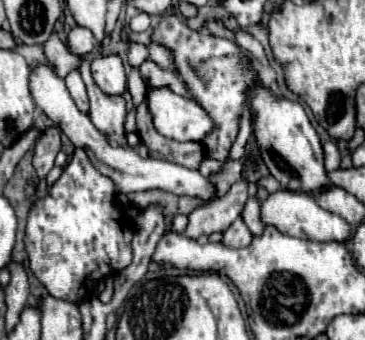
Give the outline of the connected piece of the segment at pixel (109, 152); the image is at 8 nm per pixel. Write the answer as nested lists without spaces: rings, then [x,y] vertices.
[[[38,64],[32,74],[30,74],[30,92],[34,104],[68,136],[68,140],[76,146],[82,148],[92,166],[106,178],[114,182],[114,188],[118,194],[130,194],[130,192],[140,192],[140,190],[150,190],[150,188],[160,188],[164,192],[174,192],[174,194],[186,194],[186,196],[198,196],[202,200],[212,200],[214,198],[214,186],[204,178],[198,170],[188,170],[180,164],[172,164],[166,160],[150,160],[142,158],[136,150],[126,150],[126,148],[114,148],[108,144],[106,136],[96,130],[96,126],[90,122],[90,118],[82,112],[78,112],[64,80],[54,72],[52,66],[48,64]]]

